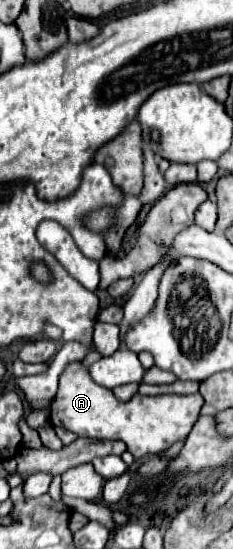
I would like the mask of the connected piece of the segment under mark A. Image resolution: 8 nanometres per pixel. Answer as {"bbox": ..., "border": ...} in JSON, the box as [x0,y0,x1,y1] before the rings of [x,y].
{"bbox":[49,361,201,457],"border":[[[81,361],[69,363],[59,375],[59,389],[51,401],[49,423],[65,427],[79,437],[89,439],[119,439],[125,441],[127,451],[135,457],[147,457],[167,451],[173,443],[185,439],[193,429],[201,409],[201,393],[193,395],[135,395],[129,401],[119,401],[113,391],[97,385],[89,377],[89,367]]]}

